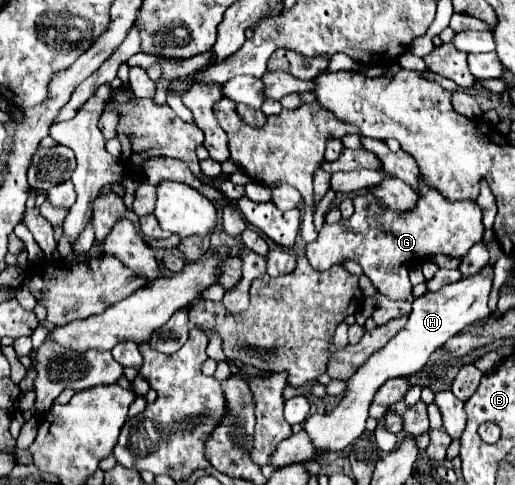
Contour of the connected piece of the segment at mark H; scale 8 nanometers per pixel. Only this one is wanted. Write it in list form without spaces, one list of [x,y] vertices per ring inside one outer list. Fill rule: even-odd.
[[[472,275],[458,283],[444,285],[440,291],[434,293],[428,291],[426,295],[418,297],[412,307],[410,323],[406,323],[398,335],[394,335],[380,351],[374,353],[374,357],[370,357],[364,365],[356,369],[356,373],[348,379],[346,393],[338,403],[338,407],[328,415],[320,417],[318,413],[314,413],[306,419],[304,431],[312,437],[314,445],[324,453],[346,449],[348,445],[352,445],[366,431],[364,423],[368,419],[368,407],[376,391],[388,379],[418,373],[428,363],[430,355],[448,341],[448,337],[490,315],[486,305],[490,287],[492,287],[492,279],[486,279],[482,275]]]

